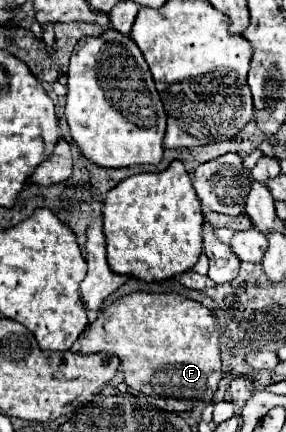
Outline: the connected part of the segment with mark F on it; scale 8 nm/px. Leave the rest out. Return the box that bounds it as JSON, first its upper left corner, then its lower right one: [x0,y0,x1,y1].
[80,291,220,403]

